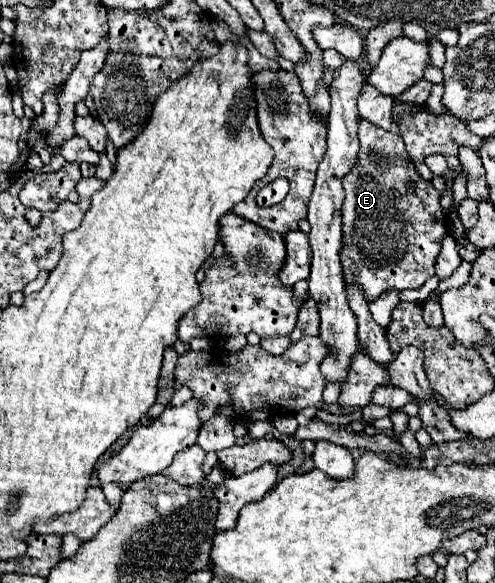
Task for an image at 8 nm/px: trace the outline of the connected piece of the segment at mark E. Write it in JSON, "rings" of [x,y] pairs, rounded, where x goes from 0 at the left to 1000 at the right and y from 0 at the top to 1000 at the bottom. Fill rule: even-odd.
{"rings":[[[727,202],[723,240],[723,274],[691,312],[699,333],[691,350],[691,456],[699,484],[727,487],[739,515],[752,518],[784,497],[848,494],[877,473],[877,453],[893,429],[893,405],[905,398],[905,377],[889,360],[889,329],[840,298],[804,230]],[[756,264],[780,268],[788,288],[756,278]],[[796,322],[812,340],[796,340]]]}

